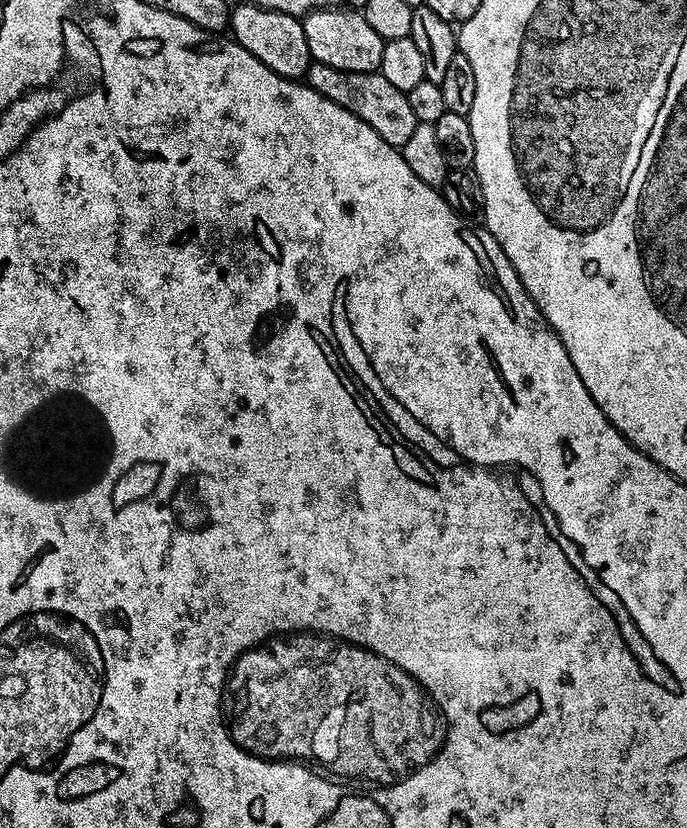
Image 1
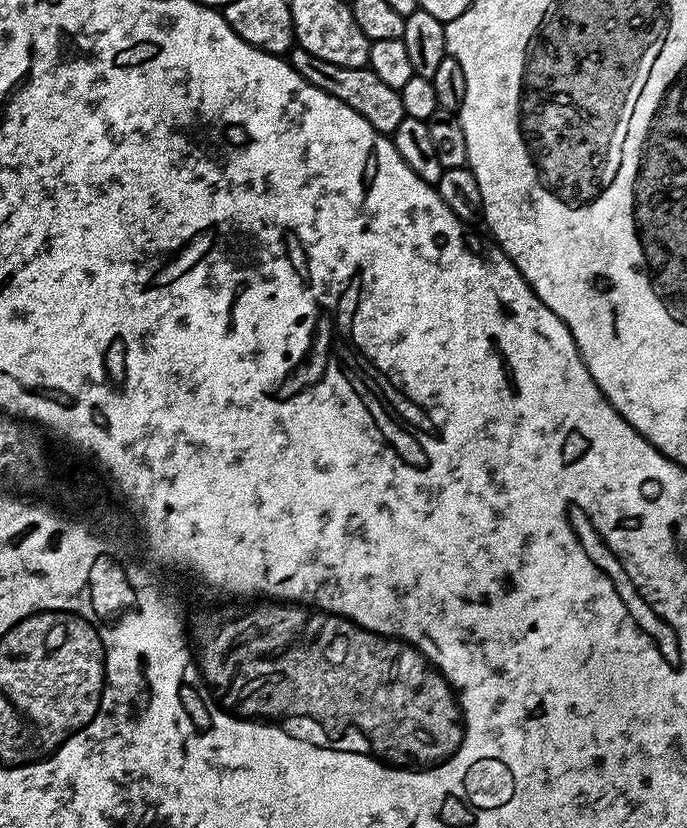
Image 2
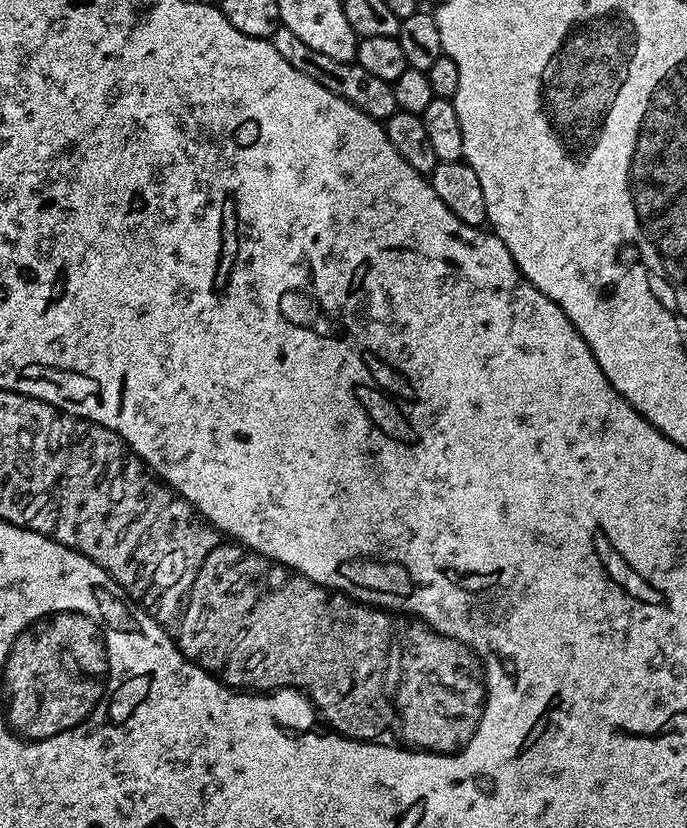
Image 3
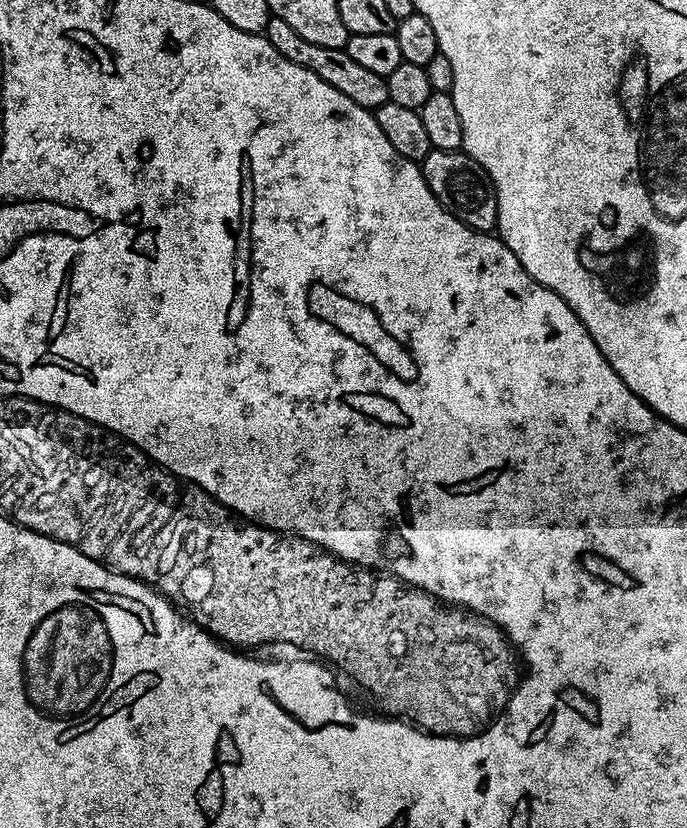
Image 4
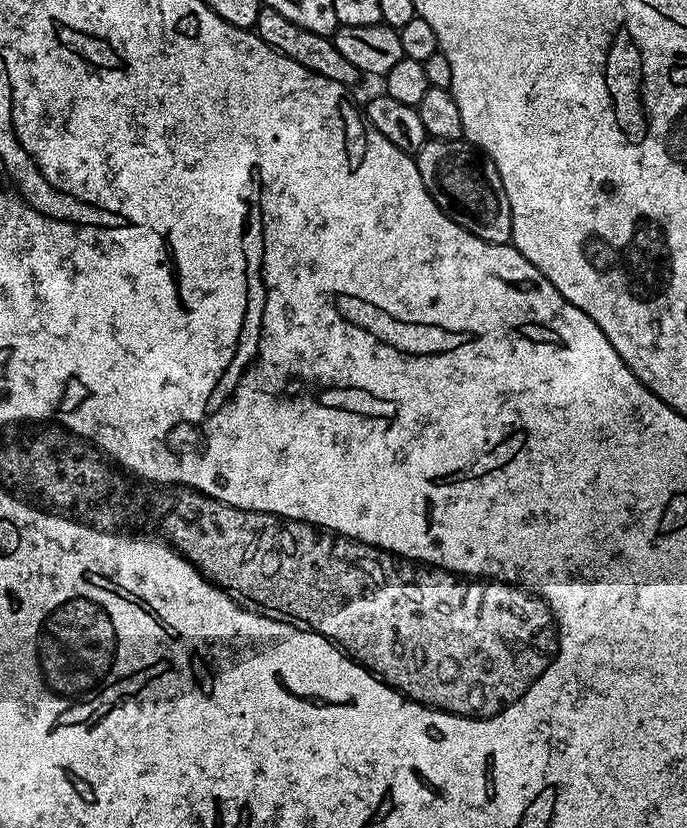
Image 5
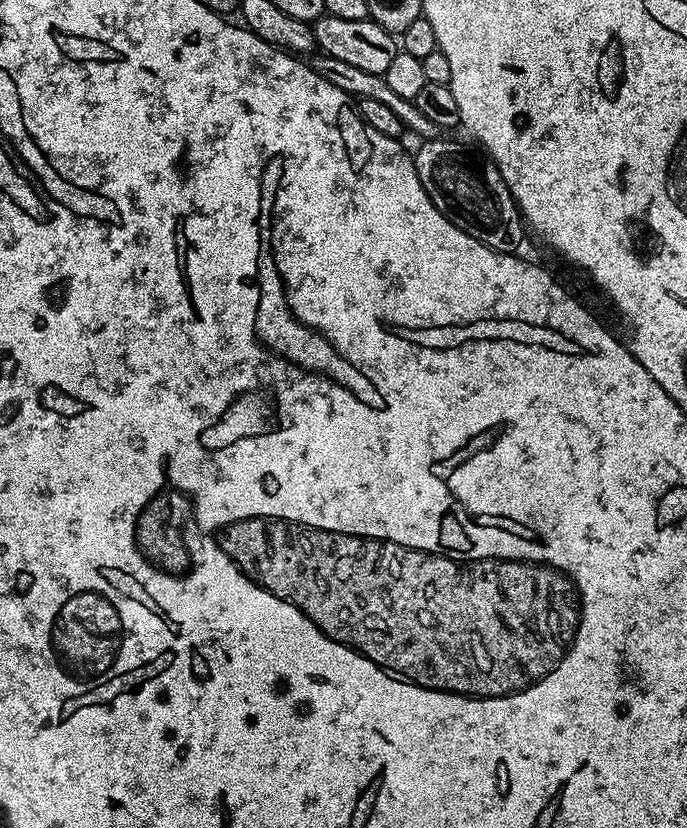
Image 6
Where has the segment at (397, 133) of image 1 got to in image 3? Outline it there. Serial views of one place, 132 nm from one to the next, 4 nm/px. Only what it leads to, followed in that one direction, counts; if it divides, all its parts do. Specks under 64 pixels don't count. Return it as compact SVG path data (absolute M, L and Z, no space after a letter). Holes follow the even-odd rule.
M283 26L276 29L274 35L270 37L270 42L274 46L274 50L278 50L278 54L282 54L282 58L286 58L286 62L290 62L290 66L294 66L294 70L306 74L306 78L314 78L314 82L318 82L318 86L326 86L326 90L330 90L330 94L340 96L346 102L350 102L358 110L365 112L371 120L383 122L397 112L391 83L370 74L367 70L362 70L360 64L338 62L335 58L321 54L320 51L306 46L306 42L302 42L302 38L298 38L298 34L294 34L294 30Z

